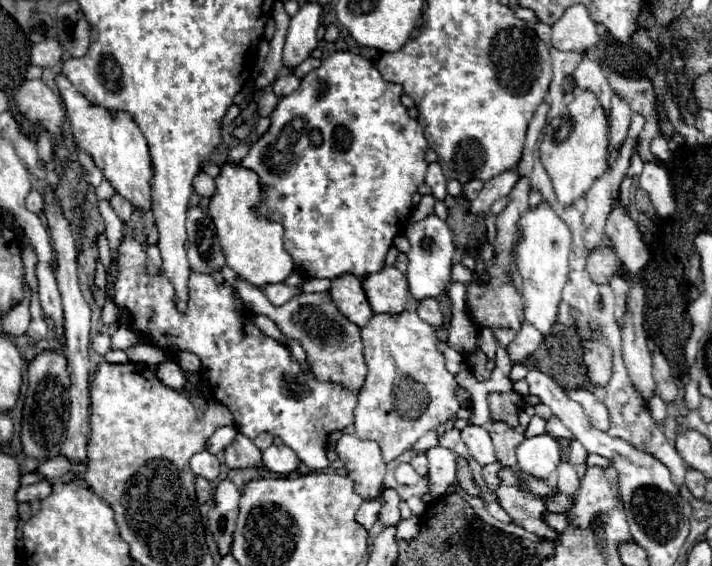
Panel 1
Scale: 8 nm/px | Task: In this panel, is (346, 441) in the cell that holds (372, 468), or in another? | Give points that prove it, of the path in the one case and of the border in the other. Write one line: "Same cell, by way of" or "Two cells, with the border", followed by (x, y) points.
Same cell, by way of (357, 459)

